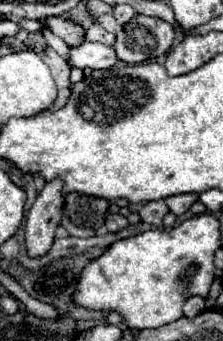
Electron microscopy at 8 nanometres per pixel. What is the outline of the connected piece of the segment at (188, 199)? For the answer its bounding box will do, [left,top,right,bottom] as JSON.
[165,194,197,216]

